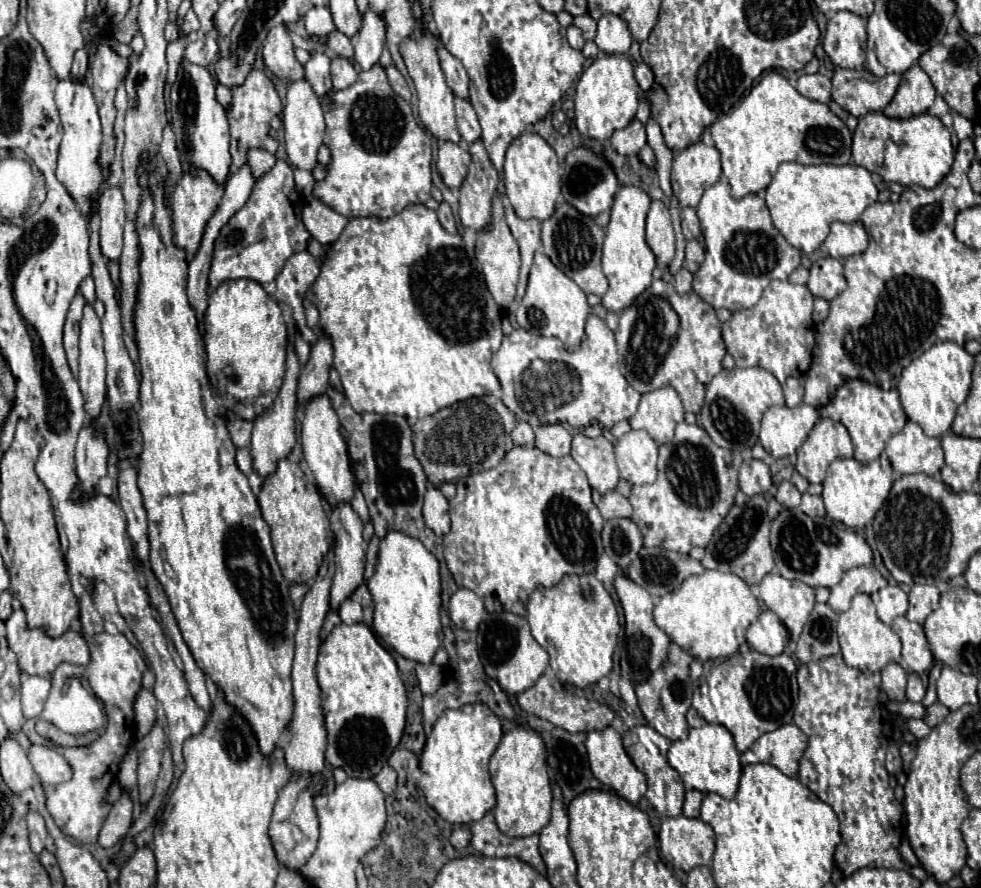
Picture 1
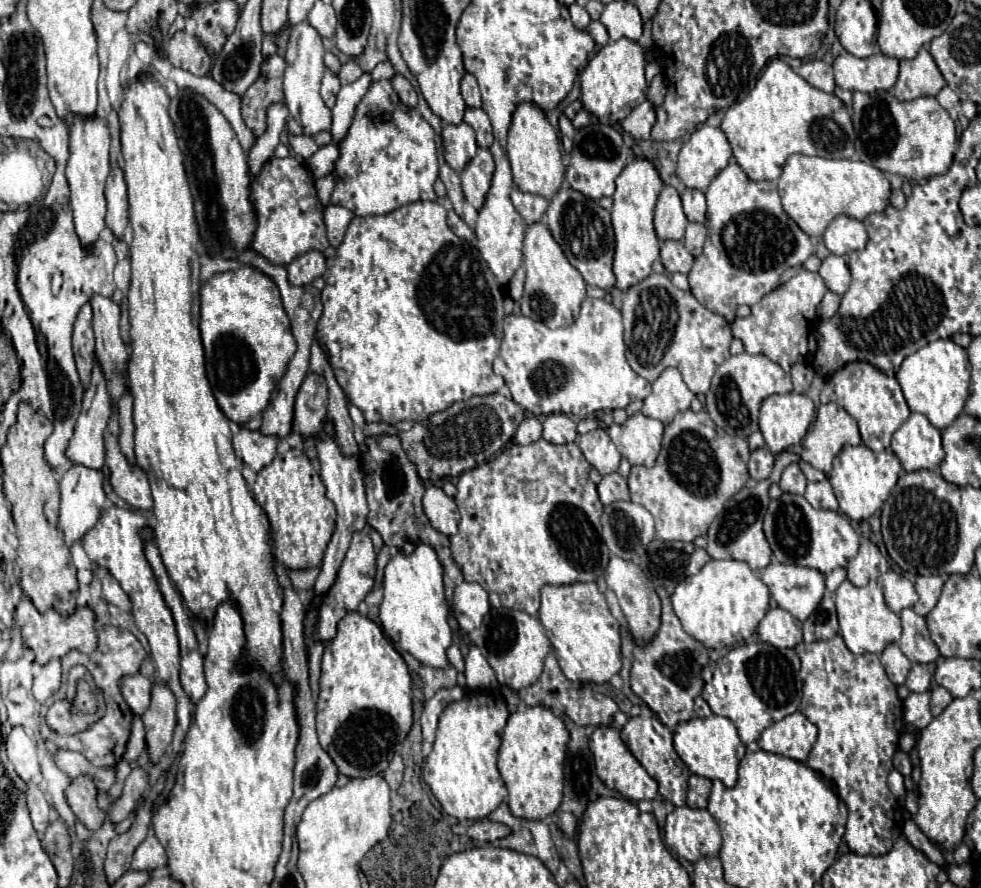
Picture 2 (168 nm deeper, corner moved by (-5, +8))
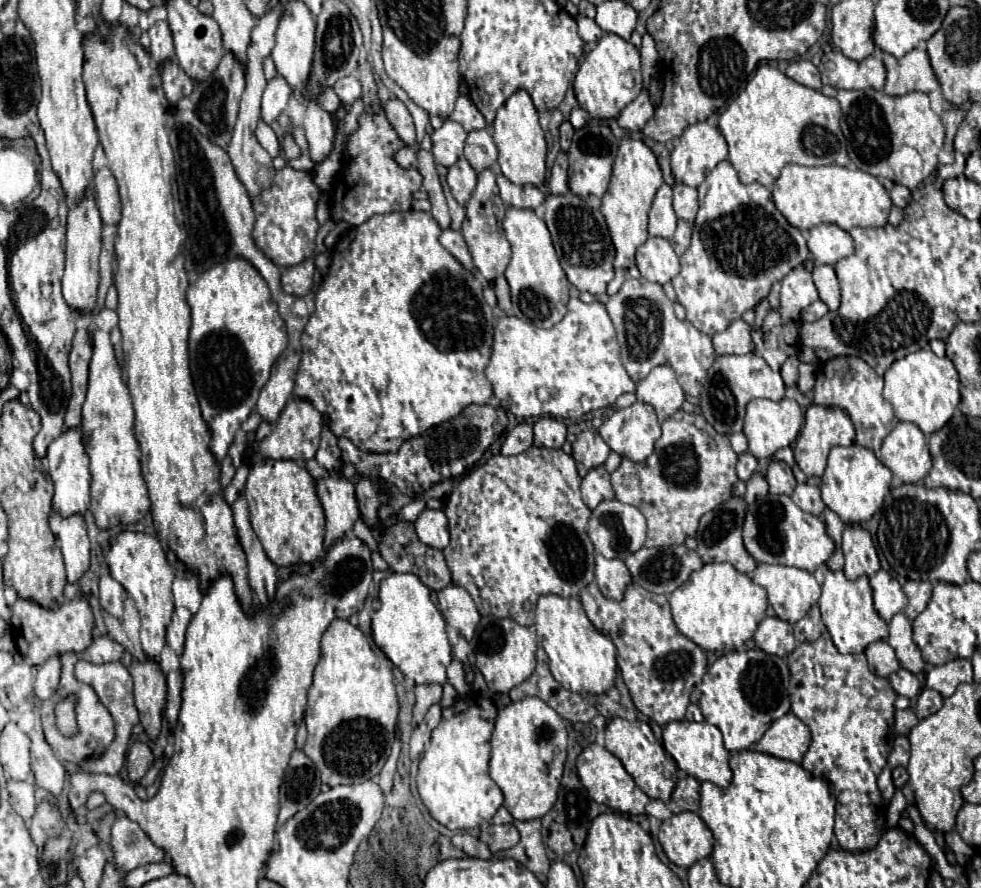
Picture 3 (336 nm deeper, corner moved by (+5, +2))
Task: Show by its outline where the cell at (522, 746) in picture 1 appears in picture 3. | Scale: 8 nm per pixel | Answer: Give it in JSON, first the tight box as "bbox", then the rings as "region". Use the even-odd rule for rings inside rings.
{"bbox":[490,697,568,821],"region":[[[524,697],[522,701],[510,703],[496,715],[496,727],[492,731],[492,759],[490,759],[490,777],[504,793],[504,807],[512,813],[518,821],[528,821],[546,815],[556,803],[556,795],[560,789],[560,779],[566,761],[566,745],[568,745],[568,731],[564,719],[548,707],[542,699]]]}

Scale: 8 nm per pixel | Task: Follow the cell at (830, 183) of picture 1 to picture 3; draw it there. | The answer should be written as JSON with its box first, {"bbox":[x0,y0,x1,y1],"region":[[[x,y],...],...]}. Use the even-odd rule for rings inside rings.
{"bbox":[772,165,892,231],"region":[[[786,165],[772,185],[772,195],[778,211],[800,231],[808,231],[820,223],[834,223],[844,231],[850,231],[852,227],[884,227],[892,207],[890,195],[874,175],[868,175],[856,167],[838,165]]]}

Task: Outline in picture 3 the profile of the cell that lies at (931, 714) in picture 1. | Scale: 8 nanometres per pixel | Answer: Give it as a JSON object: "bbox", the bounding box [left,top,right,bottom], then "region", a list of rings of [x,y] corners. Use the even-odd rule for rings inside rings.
{"bbox":[916,687,944,719],"region":[[[924,687],[918,695],[918,701],[916,701],[916,717],[924,719],[924,717],[936,713],[942,707],[942,701],[944,701],[944,697],[938,691]]]}

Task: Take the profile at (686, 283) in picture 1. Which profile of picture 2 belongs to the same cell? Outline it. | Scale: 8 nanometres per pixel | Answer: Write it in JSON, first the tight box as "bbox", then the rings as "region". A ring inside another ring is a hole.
{"bbox":[660,241,694,275],"region":[[[664,241],[660,245],[660,261],[670,273],[684,273],[688,275],[694,263],[694,257],[686,251],[686,247],[680,241]]]}

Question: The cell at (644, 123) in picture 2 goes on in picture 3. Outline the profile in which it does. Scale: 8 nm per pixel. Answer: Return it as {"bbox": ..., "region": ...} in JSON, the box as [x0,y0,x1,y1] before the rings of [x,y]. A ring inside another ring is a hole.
{"bbox":[618,89,654,131],"region":[[[642,89],[640,95],[628,103],[620,117],[618,117],[618,125],[622,129],[630,129],[630,131],[642,131],[642,127],[646,125],[646,121],[654,115],[654,105],[650,103],[650,97],[648,97],[648,91]]]}

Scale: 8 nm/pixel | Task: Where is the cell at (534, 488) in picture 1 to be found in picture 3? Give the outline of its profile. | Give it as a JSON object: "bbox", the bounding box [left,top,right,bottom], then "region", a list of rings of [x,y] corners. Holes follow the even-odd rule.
{"bbox":[444,445,594,627],"region":[[[532,445],[528,451],[520,455],[490,455],[486,457],[480,465],[476,465],[464,479],[458,483],[454,493],[444,505],[444,513],[448,517],[448,529],[450,529],[450,545],[444,549],[446,563],[452,573],[452,583],[458,587],[464,587],[470,597],[474,599],[480,615],[496,615],[496,617],[510,617],[520,625],[532,627],[534,625],[534,609],[536,609],[536,599],[540,595],[560,595],[560,597],[578,597],[578,593],[594,581],[594,547],[592,541],[588,539],[586,525],[590,519],[590,509],[580,497],[580,475],[576,471],[576,463],[572,455],[566,455],[562,449],[548,449],[548,447],[536,447]]]}

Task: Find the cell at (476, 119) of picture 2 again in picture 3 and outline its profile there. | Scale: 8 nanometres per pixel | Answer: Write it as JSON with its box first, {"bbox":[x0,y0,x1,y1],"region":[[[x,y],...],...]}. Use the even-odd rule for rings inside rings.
{"bbox":[464,129,498,173],"region":[[[486,129],[482,131],[472,131],[468,133],[466,139],[466,147],[464,147],[464,157],[468,159],[468,163],[472,165],[472,169],[476,173],[490,169],[496,159],[498,159],[498,149],[490,137],[490,133]]]}

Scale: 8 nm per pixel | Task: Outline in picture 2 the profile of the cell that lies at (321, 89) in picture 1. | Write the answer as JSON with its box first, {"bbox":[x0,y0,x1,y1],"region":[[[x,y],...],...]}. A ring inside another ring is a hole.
{"bbox":[320,67,340,109],"region":[[[326,67],[326,73],[324,73],[324,79],[322,79],[322,89],[320,89],[320,95],[324,99],[324,103],[332,109],[334,107],[334,101],[336,101],[336,93],[340,91],[340,81],[336,77],[336,73],[332,69]]]}

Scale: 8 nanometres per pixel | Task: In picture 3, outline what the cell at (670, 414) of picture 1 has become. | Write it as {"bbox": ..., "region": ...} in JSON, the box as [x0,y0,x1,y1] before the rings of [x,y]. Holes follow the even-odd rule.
{"bbox":[636,365,684,421],"region":[[[668,365],[654,367],[644,379],[640,379],[636,383],[636,397],[642,403],[650,403],[660,421],[672,417],[684,403],[684,391],[676,373]]]}

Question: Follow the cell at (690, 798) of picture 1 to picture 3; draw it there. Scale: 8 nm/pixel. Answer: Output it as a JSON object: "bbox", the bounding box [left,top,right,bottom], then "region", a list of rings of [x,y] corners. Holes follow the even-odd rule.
{"bbox":[668,777,700,813],"region":[[[684,777],[676,783],[676,789],[672,791],[672,797],[668,801],[668,809],[672,813],[682,813],[682,811],[698,811],[700,803],[700,781],[694,777]]]}

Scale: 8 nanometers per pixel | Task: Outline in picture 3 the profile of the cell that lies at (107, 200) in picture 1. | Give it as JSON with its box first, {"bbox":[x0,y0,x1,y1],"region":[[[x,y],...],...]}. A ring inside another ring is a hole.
{"bbox":[94,167,120,225],"region":[[[102,167],[94,175],[94,191],[96,191],[96,205],[104,225],[116,225],[120,221],[120,195],[114,175],[108,167]]]}

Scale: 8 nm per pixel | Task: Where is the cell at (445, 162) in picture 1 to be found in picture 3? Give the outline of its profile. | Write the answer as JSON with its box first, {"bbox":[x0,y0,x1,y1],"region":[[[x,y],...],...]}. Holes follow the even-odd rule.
{"bbox":[432,119,466,167],"region":[[[446,119],[444,125],[432,131],[432,155],[436,163],[450,167],[463,156],[466,131],[460,123]]]}

